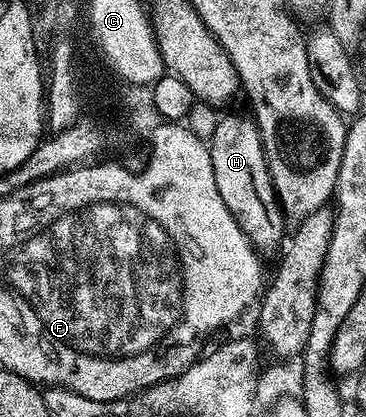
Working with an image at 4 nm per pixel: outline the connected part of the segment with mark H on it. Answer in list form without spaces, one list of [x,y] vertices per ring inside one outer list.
[[[244,113],[225,114],[209,136],[213,179],[217,179],[217,191],[221,191],[221,199],[225,199],[226,212],[235,216],[247,237],[260,246],[275,245],[283,237],[283,209],[279,205],[273,174],[263,155],[259,124],[254,116]]]

